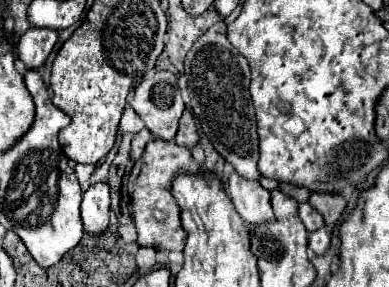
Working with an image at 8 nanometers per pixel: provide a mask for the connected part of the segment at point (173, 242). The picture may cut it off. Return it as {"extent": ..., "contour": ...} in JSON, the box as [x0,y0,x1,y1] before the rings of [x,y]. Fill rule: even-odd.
{"extent":[127,140,194,252],"contour":[[[152,140],[146,146],[144,156],[135,162],[133,167],[129,175],[127,190],[132,196],[130,212],[132,212],[132,220],[136,224],[136,230],[138,230],[136,242],[140,246],[150,246],[156,250],[178,250],[178,252],[182,252],[186,232],[180,224],[180,208],[176,204],[176,198],[172,196],[172,182],[182,172],[194,174],[194,158],[192,158],[190,150],[184,146],[178,146],[174,140],[170,140],[170,142]]]}

